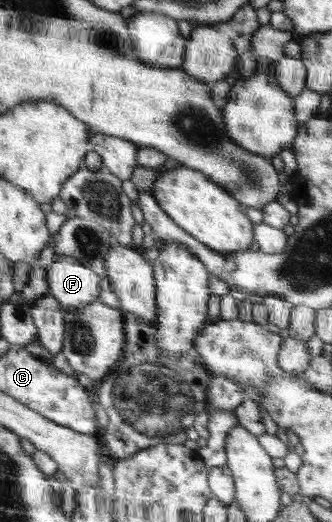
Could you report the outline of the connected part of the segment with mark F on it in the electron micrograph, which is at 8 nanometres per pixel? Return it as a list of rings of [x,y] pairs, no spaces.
[[[69,256],[56,257],[47,269],[50,295],[56,298],[63,310],[80,308],[98,300],[102,277]]]

